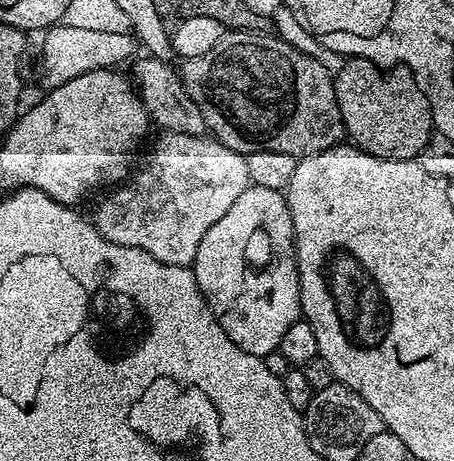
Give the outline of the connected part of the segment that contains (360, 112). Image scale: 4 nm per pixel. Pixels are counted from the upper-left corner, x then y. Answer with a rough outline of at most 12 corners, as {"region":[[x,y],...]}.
{"region":[[349,58],[335,72],[347,138],[416,159],[434,133],[409,67]]}

